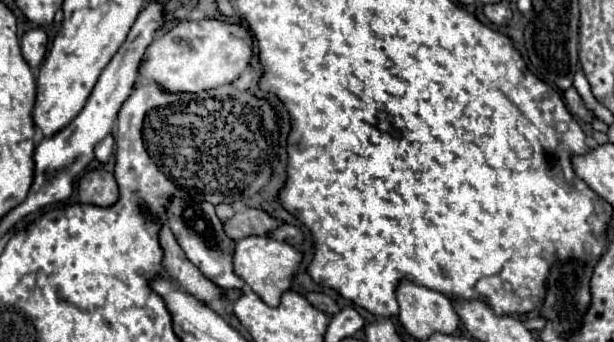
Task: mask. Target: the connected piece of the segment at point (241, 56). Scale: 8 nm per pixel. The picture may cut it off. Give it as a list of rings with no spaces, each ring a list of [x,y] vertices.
[[[202,18],[196,22],[178,22],[178,26],[158,36],[146,50],[144,62],[140,66],[140,76],[156,80],[168,92],[202,92],[234,82],[250,66],[250,58],[252,58],[252,36],[246,28],[216,18]]]

